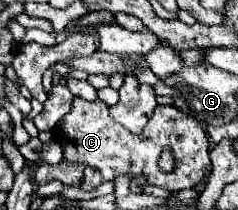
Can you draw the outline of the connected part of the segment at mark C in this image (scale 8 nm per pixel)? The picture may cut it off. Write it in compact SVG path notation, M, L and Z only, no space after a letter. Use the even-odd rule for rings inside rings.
M75 98L71 112L65 114L63 120L55 126L55 140L61 144L67 162L85 164L85 176L79 188L89 192L95 190L99 184L117 178L119 174L129 174L131 178L143 174L149 184L161 186L165 190L197 188L205 182L209 174L207 168L211 166L209 136L203 124L183 114L175 106L157 106L143 132L131 134L111 120L109 106L103 100L87 102L83 98ZM165 148L173 152L175 168L171 172L159 170L159 158Z

